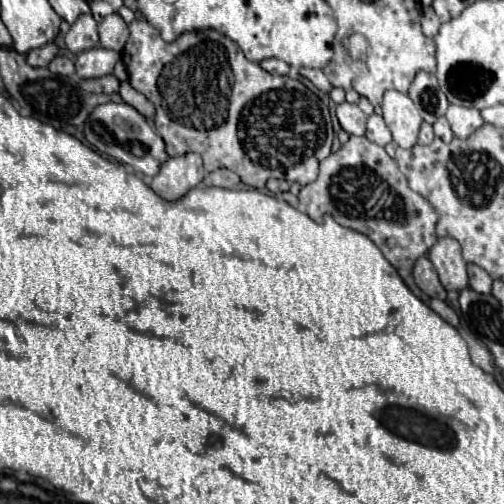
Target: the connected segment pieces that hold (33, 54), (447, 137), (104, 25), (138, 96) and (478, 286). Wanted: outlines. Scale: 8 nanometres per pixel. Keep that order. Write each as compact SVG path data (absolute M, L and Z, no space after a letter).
M54 42L46 44L46 46L40 46L40 48L34 48L26 54L30 66L48 66L50 60L58 54L58 46Z
M440 116L432 126L434 126L434 134L436 134L438 138L442 138L444 142L450 142L450 140L454 138L454 134L452 134L452 130L450 130L450 124L448 124L448 120L446 120L444 116Z
M110 14L98 24L100 32L100 46L102 48L112 48L112 50L122 50L122 46L128 40L128 24L118 16Z
M122 82L120 84L120 96L122 96L122 100L126 104L134 106L146 120L152 120L154 118L154 106L152 106L152 102L142 92L134 90L128 82Z
M468 264L468 284L472 290L478 290L482 294L488 294L490 292L490 286L492 286L492 278L486 270L482 270L480 266L476 264Z

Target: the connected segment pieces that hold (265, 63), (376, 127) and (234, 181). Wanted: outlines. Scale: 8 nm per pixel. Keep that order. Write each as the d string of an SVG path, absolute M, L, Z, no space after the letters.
M276 58L262 60L262 62L260 62L260 66L262 66L266 72L270 72L270 74L288 74L288 70L290 70L290 66L288 66L286 62L276 60Z
M372 114L372 116L368 118L366 138L370 138L372 142L376 142L378 146L386 146L386 144L392 140L390 130L388 130L388 126L386 126L386 122L384 122L384 118L382 118L382 116Z
M218 168L218 170L208 172L204 176L204 184L206 186L222 186L222 188L238 188L240 186L240 178L228 168Z

